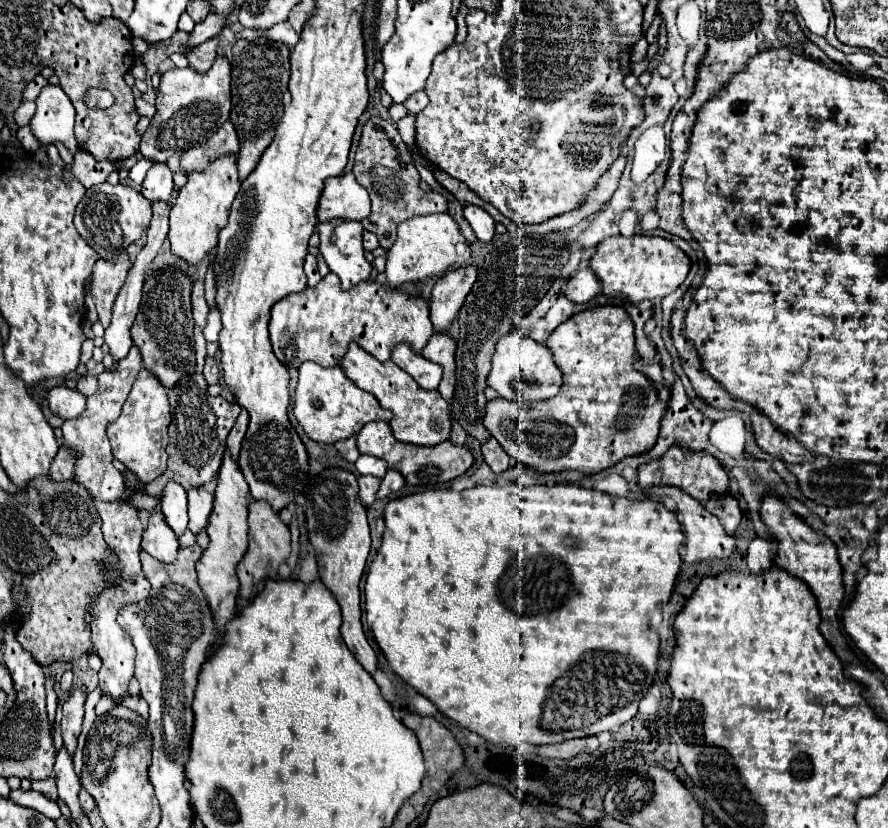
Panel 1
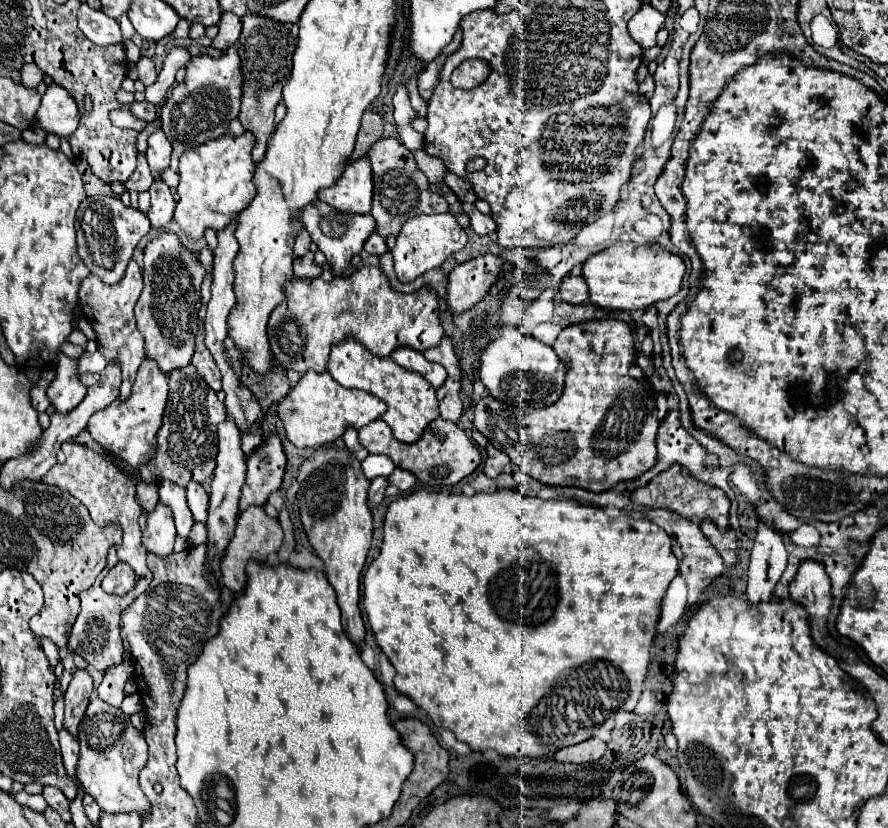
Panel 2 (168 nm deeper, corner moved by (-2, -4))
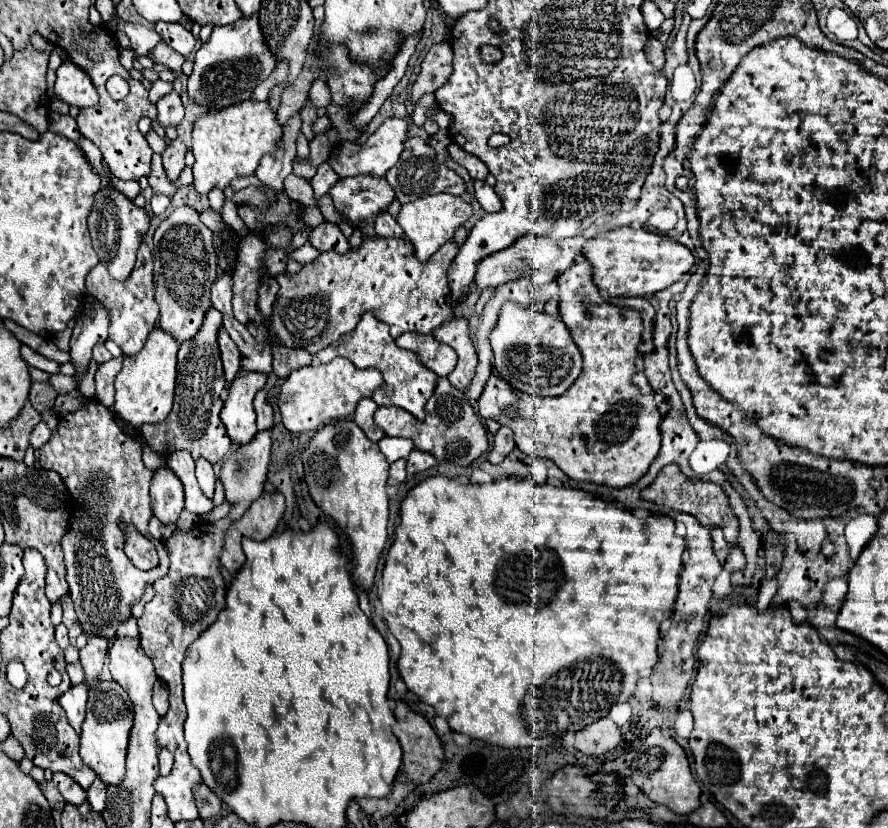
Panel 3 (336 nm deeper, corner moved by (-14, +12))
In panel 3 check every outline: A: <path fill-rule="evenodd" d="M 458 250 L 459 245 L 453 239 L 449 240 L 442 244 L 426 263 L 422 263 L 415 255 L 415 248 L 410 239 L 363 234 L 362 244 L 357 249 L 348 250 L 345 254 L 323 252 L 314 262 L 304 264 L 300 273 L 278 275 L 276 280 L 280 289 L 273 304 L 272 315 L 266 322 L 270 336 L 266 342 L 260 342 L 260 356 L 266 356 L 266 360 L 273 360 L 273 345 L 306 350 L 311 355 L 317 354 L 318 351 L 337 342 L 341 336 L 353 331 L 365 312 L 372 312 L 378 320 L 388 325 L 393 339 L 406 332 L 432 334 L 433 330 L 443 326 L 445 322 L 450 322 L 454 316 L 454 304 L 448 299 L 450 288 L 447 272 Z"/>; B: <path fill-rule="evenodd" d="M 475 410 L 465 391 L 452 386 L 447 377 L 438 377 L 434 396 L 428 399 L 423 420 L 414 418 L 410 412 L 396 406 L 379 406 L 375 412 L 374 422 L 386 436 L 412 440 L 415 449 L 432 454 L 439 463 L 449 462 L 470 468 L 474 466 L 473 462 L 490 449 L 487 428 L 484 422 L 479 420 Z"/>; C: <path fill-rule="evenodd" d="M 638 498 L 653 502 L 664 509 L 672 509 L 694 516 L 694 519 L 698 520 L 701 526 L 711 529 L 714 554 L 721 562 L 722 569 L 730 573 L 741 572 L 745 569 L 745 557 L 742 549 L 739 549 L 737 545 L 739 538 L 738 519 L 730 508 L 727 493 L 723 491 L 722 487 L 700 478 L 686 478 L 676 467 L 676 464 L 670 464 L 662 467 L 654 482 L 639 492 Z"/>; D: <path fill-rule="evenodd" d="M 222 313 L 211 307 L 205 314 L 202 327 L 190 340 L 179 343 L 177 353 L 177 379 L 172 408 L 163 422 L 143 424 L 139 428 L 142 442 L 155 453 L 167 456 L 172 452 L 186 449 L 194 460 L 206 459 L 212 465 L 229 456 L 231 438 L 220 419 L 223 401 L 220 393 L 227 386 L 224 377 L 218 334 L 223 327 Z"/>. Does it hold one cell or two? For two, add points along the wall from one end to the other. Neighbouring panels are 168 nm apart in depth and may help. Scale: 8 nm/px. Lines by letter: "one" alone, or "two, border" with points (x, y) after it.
A: one
B: one
C: two, border (711, 529), (718, 528), (726, 542), (736, 545)
D: one

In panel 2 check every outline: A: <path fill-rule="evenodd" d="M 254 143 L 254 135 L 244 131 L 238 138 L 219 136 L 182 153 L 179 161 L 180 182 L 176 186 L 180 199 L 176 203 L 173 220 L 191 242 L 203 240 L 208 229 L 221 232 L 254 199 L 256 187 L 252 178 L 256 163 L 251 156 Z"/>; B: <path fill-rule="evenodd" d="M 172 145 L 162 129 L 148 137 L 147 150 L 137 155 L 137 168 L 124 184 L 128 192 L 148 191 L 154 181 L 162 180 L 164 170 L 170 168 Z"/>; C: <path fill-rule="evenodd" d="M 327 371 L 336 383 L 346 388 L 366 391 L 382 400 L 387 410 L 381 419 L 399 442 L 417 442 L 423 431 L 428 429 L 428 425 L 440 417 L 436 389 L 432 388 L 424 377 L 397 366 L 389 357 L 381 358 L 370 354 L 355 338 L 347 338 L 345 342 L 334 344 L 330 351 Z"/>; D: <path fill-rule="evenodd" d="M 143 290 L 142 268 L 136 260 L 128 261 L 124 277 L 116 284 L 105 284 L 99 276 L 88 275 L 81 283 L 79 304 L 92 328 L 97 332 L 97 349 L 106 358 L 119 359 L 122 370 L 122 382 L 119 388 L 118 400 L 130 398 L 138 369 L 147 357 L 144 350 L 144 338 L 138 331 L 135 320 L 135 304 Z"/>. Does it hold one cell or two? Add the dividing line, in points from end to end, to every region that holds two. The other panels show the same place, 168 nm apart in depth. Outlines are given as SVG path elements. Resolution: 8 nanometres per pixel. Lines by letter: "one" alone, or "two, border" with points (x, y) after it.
A: one
B: two, border (145, 152), (145, 157), (154, 180)
C: one
D: one

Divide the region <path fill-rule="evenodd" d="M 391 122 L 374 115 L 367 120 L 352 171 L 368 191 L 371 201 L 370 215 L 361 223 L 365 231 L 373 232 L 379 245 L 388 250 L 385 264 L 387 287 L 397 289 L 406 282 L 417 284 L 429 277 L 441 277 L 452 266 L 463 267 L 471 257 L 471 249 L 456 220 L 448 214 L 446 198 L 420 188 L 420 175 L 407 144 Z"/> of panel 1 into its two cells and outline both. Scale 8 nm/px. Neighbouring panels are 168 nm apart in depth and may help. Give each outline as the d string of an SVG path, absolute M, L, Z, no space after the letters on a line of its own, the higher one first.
M374 115L367 120L352 168L356 179L368 191L371 201L370 215L361 220L363 228L365 231L373 232L378 237L379 245L386 250L394 245L397 228L404 220L448 211L448 202L442 194L432 190L424 192L420 188L420 175L414 167L407 144L404 144L396 126L391 122Z
M448 211L408 218L397 228L396 241L388 249L385 264L387 287L397 289L406 282L417 284L429 277L441 277L450 271L452 266L463 267L470 257L469 242Z

